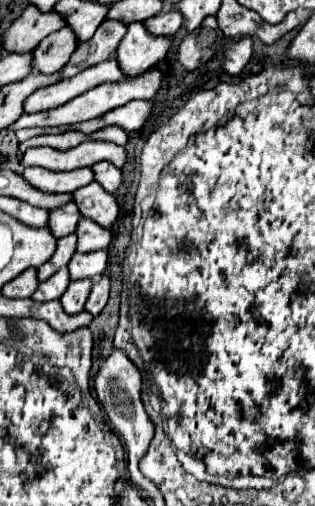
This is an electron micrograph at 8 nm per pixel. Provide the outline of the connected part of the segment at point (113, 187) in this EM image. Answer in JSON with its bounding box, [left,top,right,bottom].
[90,162,122,192]

